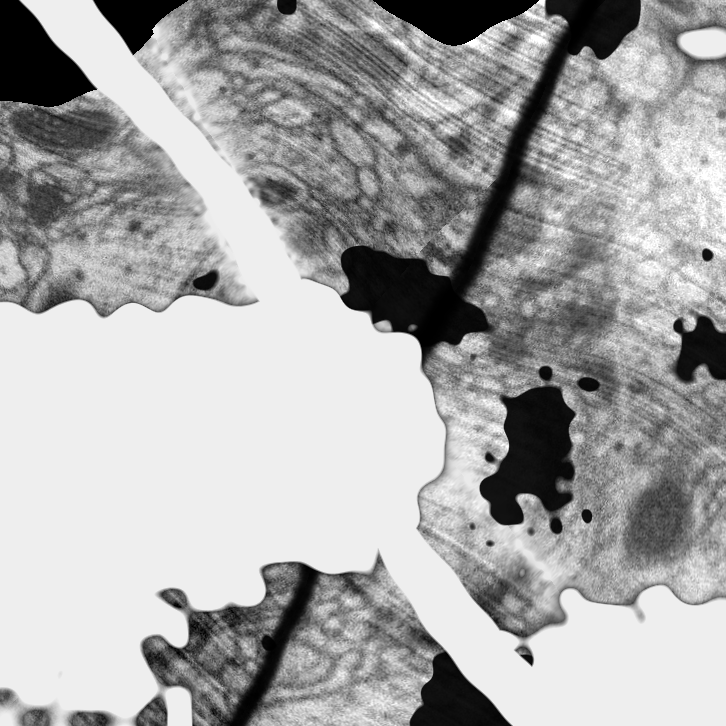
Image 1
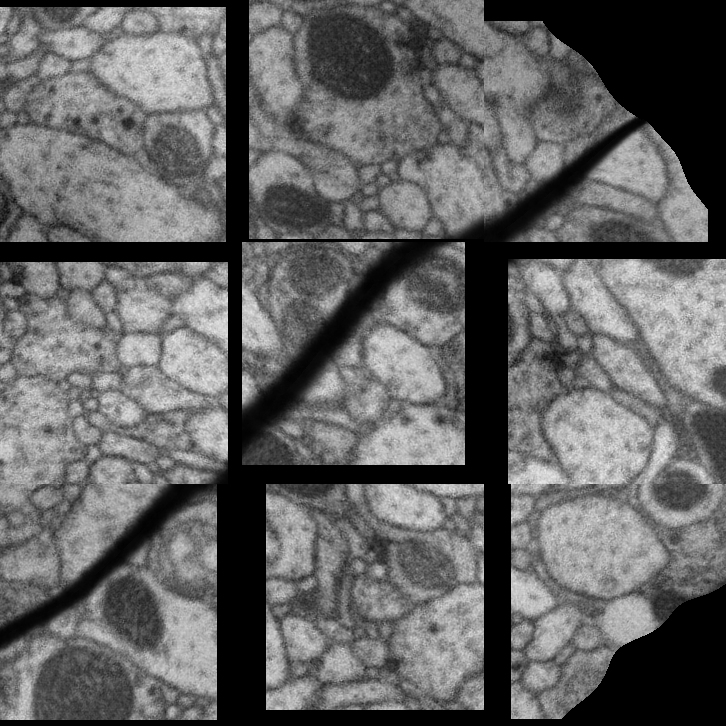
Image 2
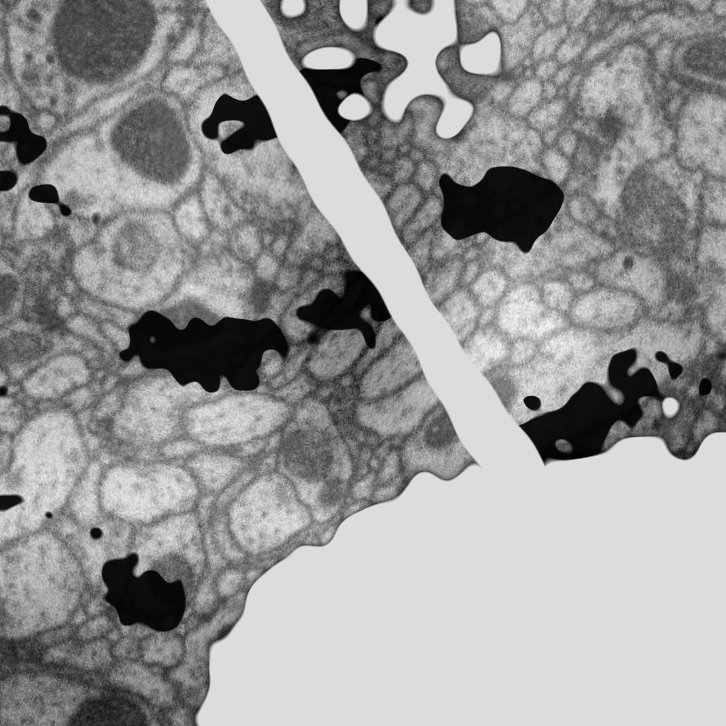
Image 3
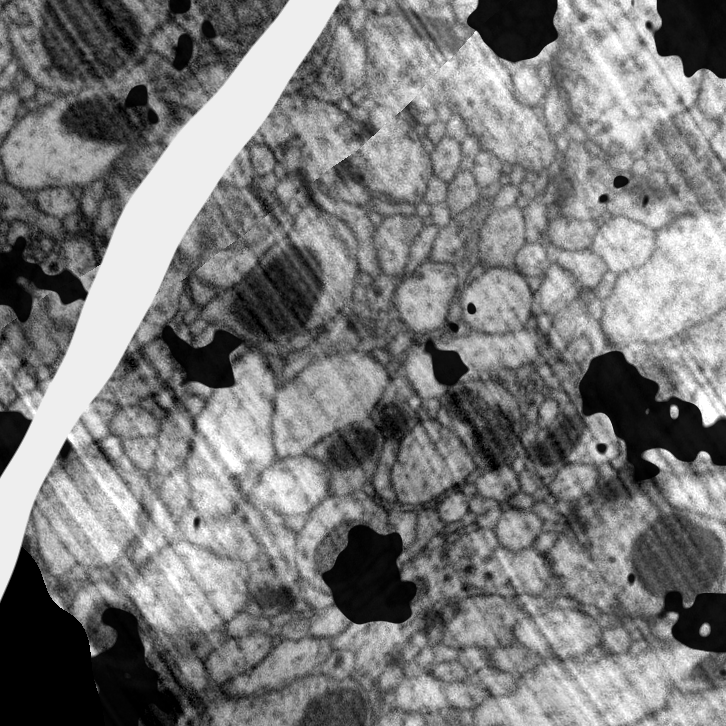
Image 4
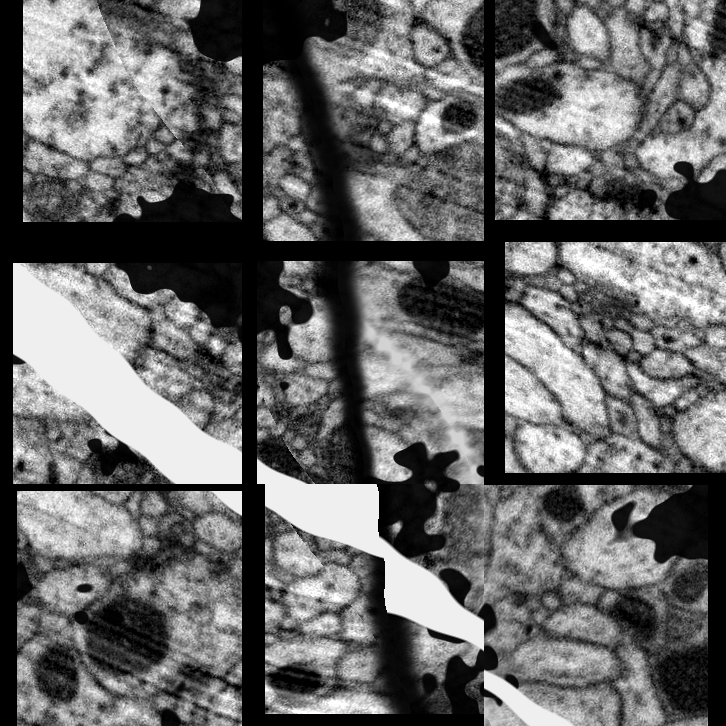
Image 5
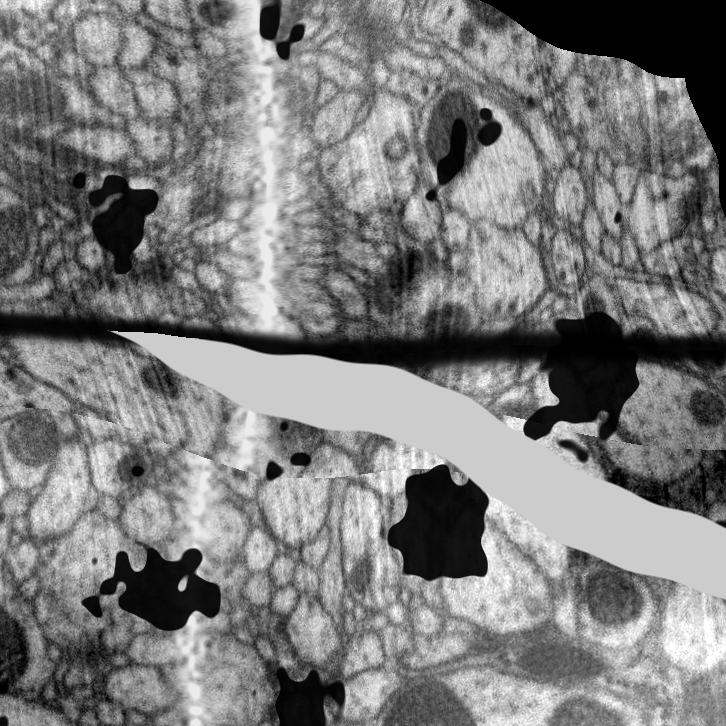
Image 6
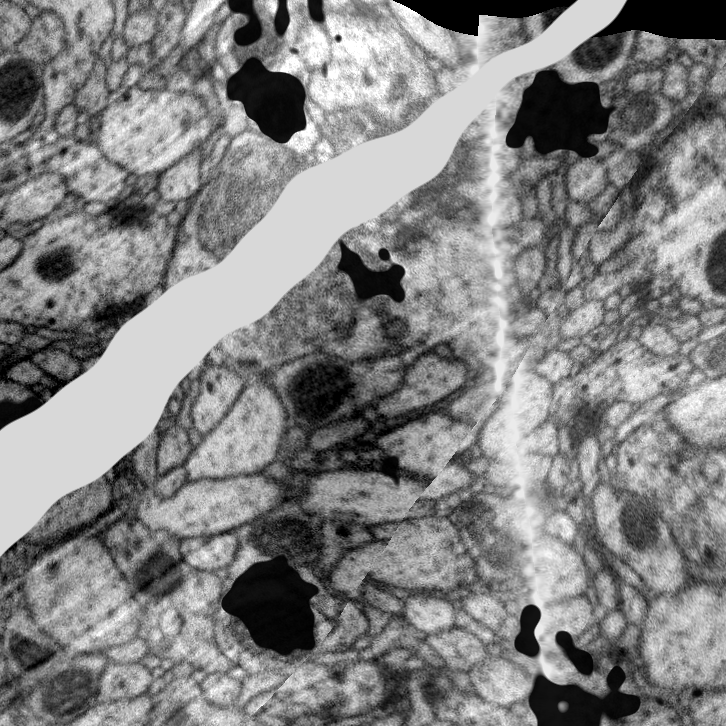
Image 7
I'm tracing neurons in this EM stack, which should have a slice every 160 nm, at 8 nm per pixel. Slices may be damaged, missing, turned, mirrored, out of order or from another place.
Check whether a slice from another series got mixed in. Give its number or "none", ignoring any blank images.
1

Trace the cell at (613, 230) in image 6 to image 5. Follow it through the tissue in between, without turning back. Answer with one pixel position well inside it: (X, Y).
(586, 35)

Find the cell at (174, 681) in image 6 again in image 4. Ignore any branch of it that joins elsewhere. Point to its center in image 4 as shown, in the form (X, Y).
(483, 621)

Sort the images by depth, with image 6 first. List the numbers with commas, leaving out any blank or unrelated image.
6, 3, 2, 4, 5, 7

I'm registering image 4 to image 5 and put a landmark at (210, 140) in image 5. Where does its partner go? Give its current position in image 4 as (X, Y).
(549, 115)

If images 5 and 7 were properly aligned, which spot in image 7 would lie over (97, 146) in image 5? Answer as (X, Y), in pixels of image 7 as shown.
(717, 294)

